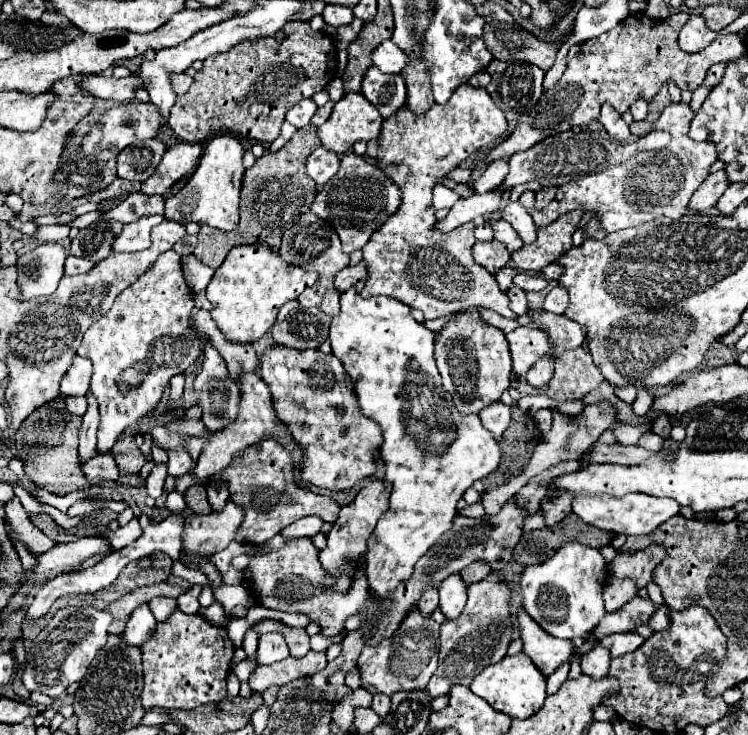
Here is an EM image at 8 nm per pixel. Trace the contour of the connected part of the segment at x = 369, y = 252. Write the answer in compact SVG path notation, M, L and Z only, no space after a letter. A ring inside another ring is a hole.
M460 85L446 105L432 105L422 117L400 109L384 121L376 157L386 163L380 169L396 181L404 197L398 213L376 229L362 249L362 261L368 271L362 297L394 297L412 309L420 309L426 319L438 319L480 305L518 321L518 315L510 309L510 299L498 289L496 279L472 259L470 247L476 241L474 223L460 225L450 233L438 233L434 229L438 219L430 205L430 193L438 177L448 175L482 147L504 137L506 131L508 123L504 113L494 105L484 87L476 89L472 85ZM390 163L396 163L396 169Z

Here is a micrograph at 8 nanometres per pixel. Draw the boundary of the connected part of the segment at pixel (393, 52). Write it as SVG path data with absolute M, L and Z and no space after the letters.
M390 39L382 41L374 53L372 53L372 63L378 67L382 73L400 73L402 67L408 63L404 51L400 51Z

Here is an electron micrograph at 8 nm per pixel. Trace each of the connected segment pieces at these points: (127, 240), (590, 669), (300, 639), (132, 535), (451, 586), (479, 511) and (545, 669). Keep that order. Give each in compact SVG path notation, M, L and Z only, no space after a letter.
M162 215L142 217L138 223L132 223L130 227L124 227L122 235L114 241L112 251L142 251L150 247L150 229L158 223L162 223Z
M596 645L588 653L582 655L582 673L590 677L604 677L608 673L608 663L610 663L610 653L602 647Z
M278 623L276 631L284 633L286 637L286 643L288 643L288 649L294 657L304 657L308 651L310 651L310 637L304 633L304 629L290 629L286 627L284 623Z
M134 517L128 525L116 529L116 531L108 531L104 535L108 535L108 539L110 539L110 543L112 543L114 549L120 549L120 547L126 547L132 541L136 541L142 535L142 527L138 523L138 517Z
M450 575L438 587L440 591L440 609L446 619L456 619L466 605L466 585L460 575Z
M480 495L478 503L474 503L474 505L468 505L468 507L464 507L464 509L459 511L459 514L464 515L466 517L472 517L472 518L480 518L484 516L485 511L483 508L481 498L482 495Z
M518 611L518 627L520 627L520 639L524 643L524 653L534 661L534 665L544 673L550 675L560 663L568 661L574 645L572 641L558 641L558 637L550 637L548 633L542 633L530 617L526 617L526 611Z

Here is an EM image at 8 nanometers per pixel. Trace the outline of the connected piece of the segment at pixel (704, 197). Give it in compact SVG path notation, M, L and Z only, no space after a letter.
M716 171L712 173L704 185L694 193L690 199L690 209L692 211L706 211L718 203L718 197L722 197L722 191L726 191L730 185L726 171Z

